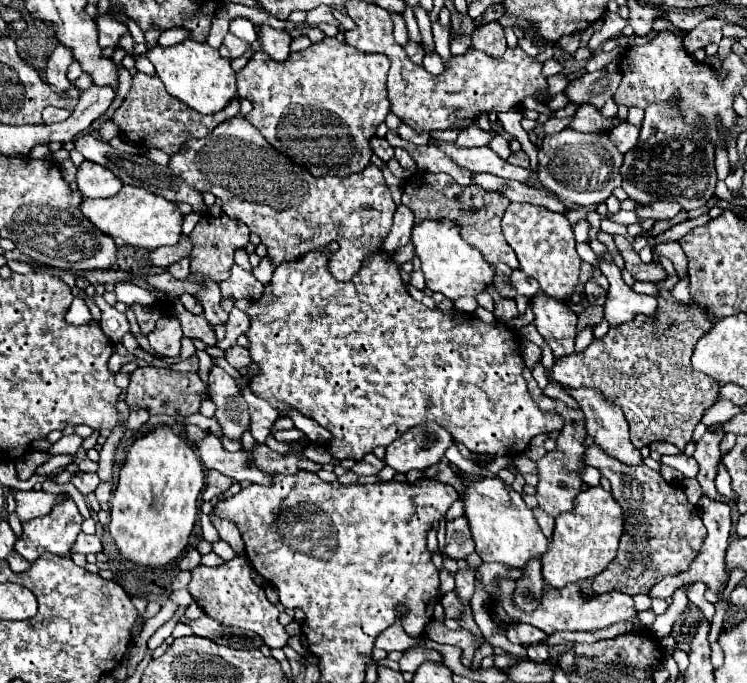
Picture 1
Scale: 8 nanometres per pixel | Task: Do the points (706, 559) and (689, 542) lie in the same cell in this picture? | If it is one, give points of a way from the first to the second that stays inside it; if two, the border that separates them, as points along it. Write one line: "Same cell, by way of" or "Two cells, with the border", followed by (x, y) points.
Two cells, with the border (648, 595), (651, 588), (666, 577), (685, 573), (701, 551), (702, 543), (707, 537), (707, 529), (703, 524), (703, 520), (701, 520), (697, 506)

